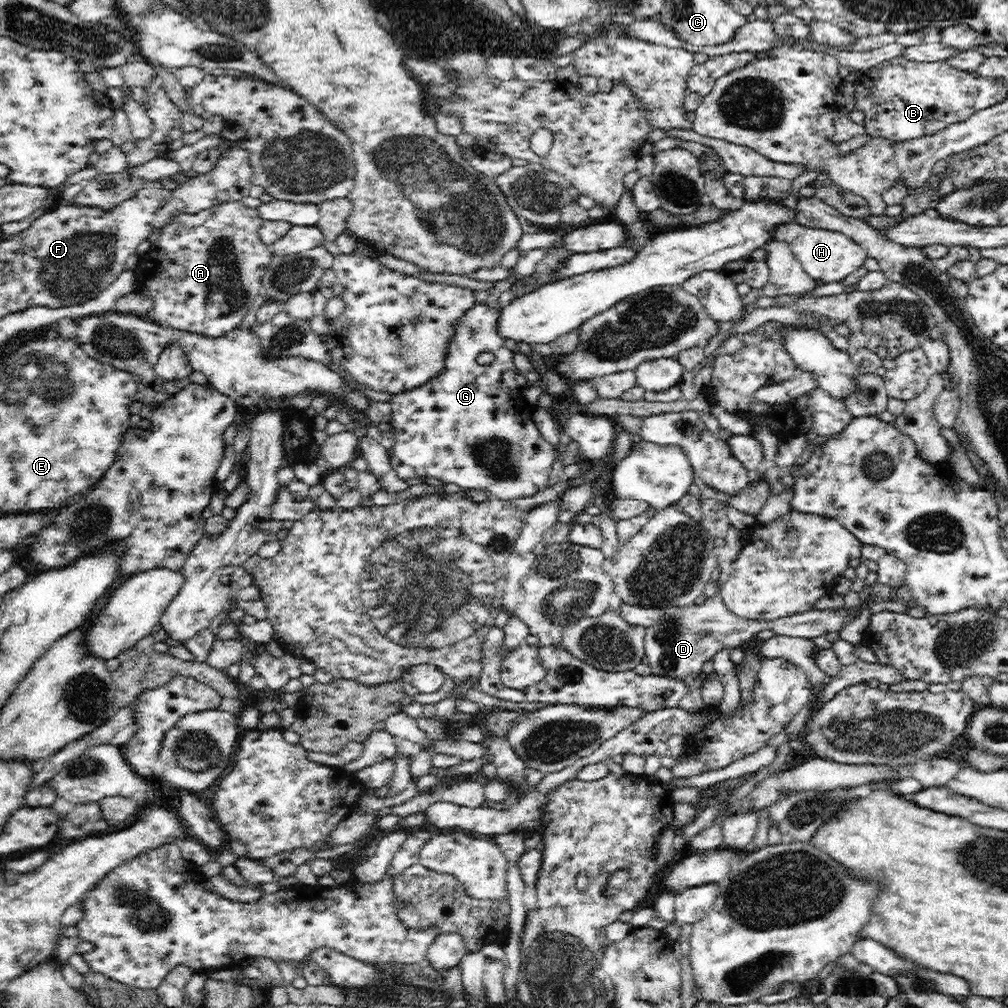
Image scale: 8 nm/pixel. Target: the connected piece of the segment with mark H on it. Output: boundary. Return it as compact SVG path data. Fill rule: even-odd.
M796 221L776 226L774 238L785 242L791 248L791 252L808 275L824 283L844 280L848 274L863 266L868 258L866 249L849 236L824 228L810 228Z

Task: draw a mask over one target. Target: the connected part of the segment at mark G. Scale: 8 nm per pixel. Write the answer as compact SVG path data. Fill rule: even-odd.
M478 304L478 310L474 310L474 314L470 314L470 318L466 318L466 330L462 330L462 342L458 342L458 346L454 346L454 358L450 358L450 370L442 370L442 382L434 382L434 386L426 386L426 390L418 390L418 394L406 394L406 398L394 398L394 395L397 394L392 394L390 399L392 411L391 429L395 432L395 443L391 448L390 464L402 480L420 476L437 478L444 483L458 484L464 490L472 489L490 492L491 498L498 501L512 501L526 498L526 496L534 496L548 487L548 476L550 476L550 469L556 456L552 449L553 446L542 437L536 427L536 423L532 422L532 416L525 414L524 408L528 404L518 400L518 396L521 396L523 389L516 383L517 369L512 361L513 353L504 345L504 339L498 333L498 316L499 312L496 309L488 305ZM482 352L492 352L494 354L494 360L490 365L478 364L478 356Z

